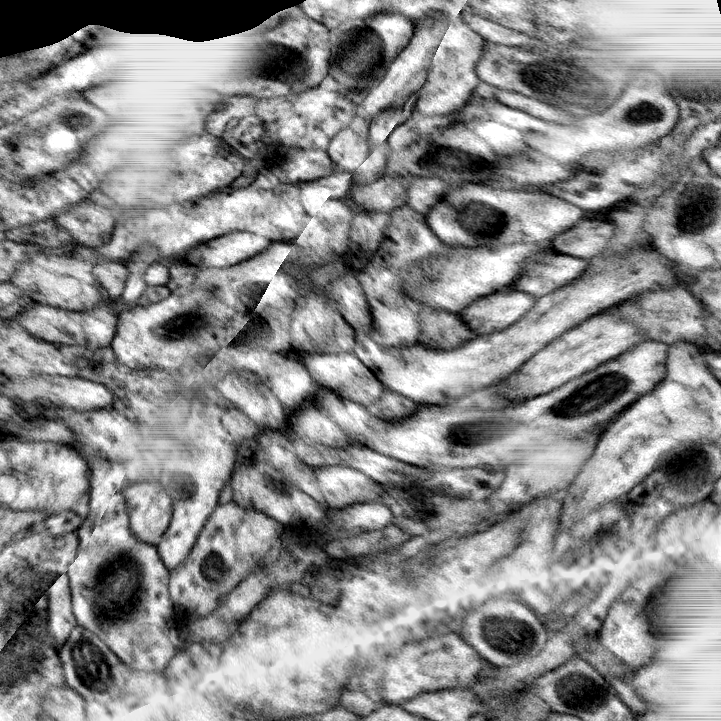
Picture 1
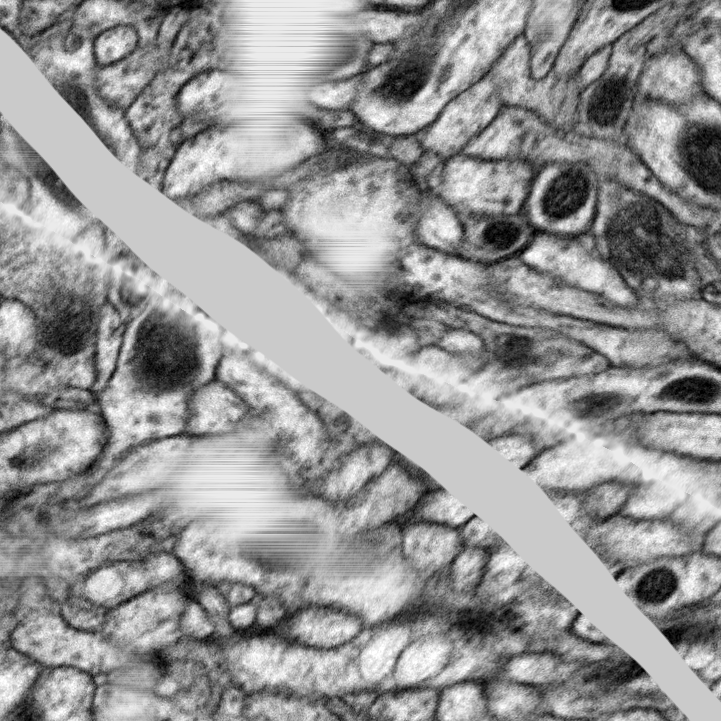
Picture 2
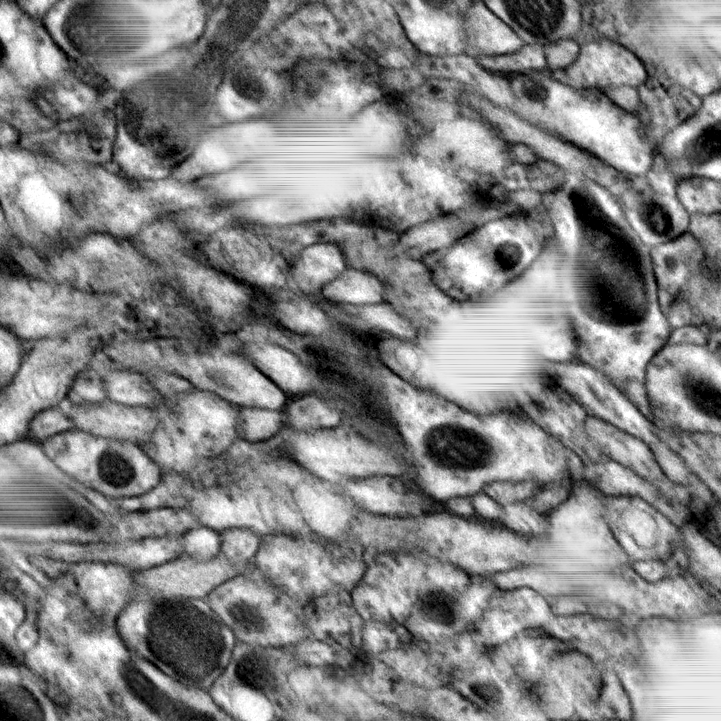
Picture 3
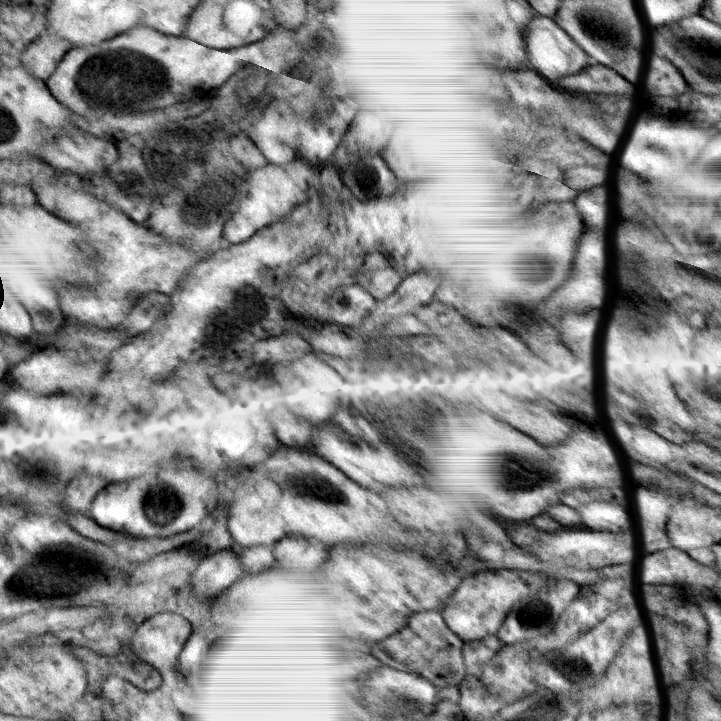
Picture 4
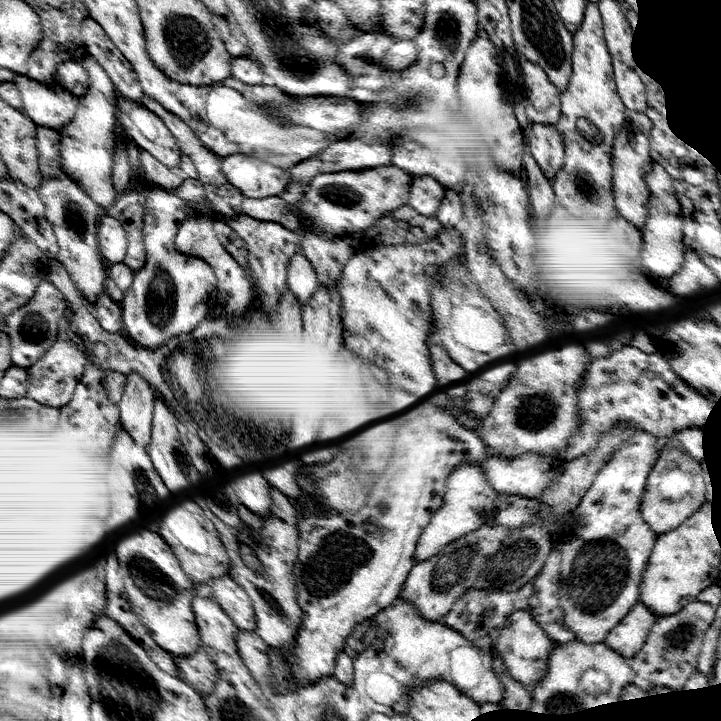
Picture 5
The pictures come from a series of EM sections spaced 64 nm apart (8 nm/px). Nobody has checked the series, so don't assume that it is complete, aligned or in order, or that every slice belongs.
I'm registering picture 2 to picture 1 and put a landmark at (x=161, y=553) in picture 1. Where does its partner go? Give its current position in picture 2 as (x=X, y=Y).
(x=219, y=372)

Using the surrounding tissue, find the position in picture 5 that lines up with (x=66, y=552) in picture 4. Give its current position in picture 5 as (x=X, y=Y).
(x=141, y=676)

